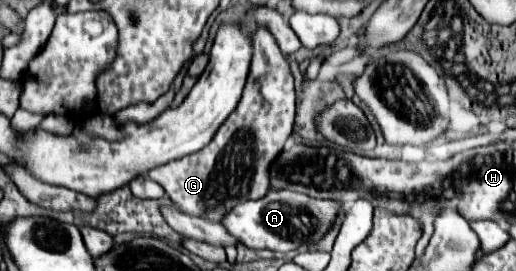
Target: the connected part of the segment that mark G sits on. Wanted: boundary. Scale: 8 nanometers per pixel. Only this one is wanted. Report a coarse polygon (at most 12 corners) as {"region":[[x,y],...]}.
{"region":[[253,34],[243,98],[195,154],[143,174],[221,222],[263,198],[293,132],[289,62]]}

